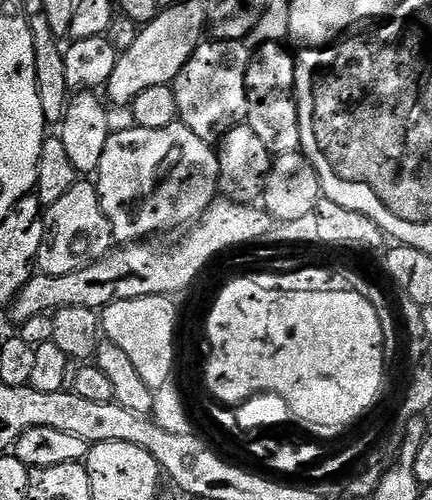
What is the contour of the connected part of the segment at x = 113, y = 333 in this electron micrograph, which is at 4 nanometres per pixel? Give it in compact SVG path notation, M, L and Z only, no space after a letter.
M170 296L130 297L127 301L114 301L101 310L101 329L106 340L129 355L137 375L151 391L158 391L170 382L177 348L175 305Z

